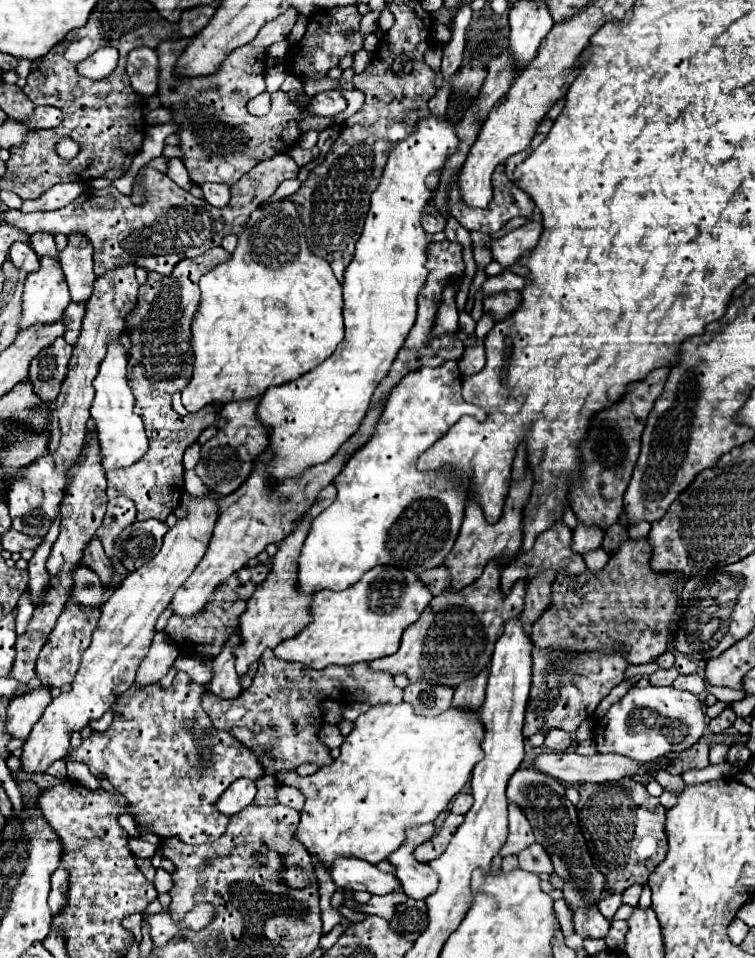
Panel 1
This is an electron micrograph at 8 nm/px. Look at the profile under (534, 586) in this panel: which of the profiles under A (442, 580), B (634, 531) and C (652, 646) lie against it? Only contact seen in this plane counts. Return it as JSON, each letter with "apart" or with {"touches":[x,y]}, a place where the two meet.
{"A":"apart","B":"apart","C":{"touches":[548,607]}}

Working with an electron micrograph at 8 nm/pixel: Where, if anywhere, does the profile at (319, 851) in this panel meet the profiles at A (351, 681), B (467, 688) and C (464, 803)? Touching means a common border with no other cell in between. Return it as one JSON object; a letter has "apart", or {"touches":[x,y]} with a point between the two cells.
{"A":{"touches":[386,703]},"B":{"touches":[464,709]},"C":{"touches":[455,796]}}

